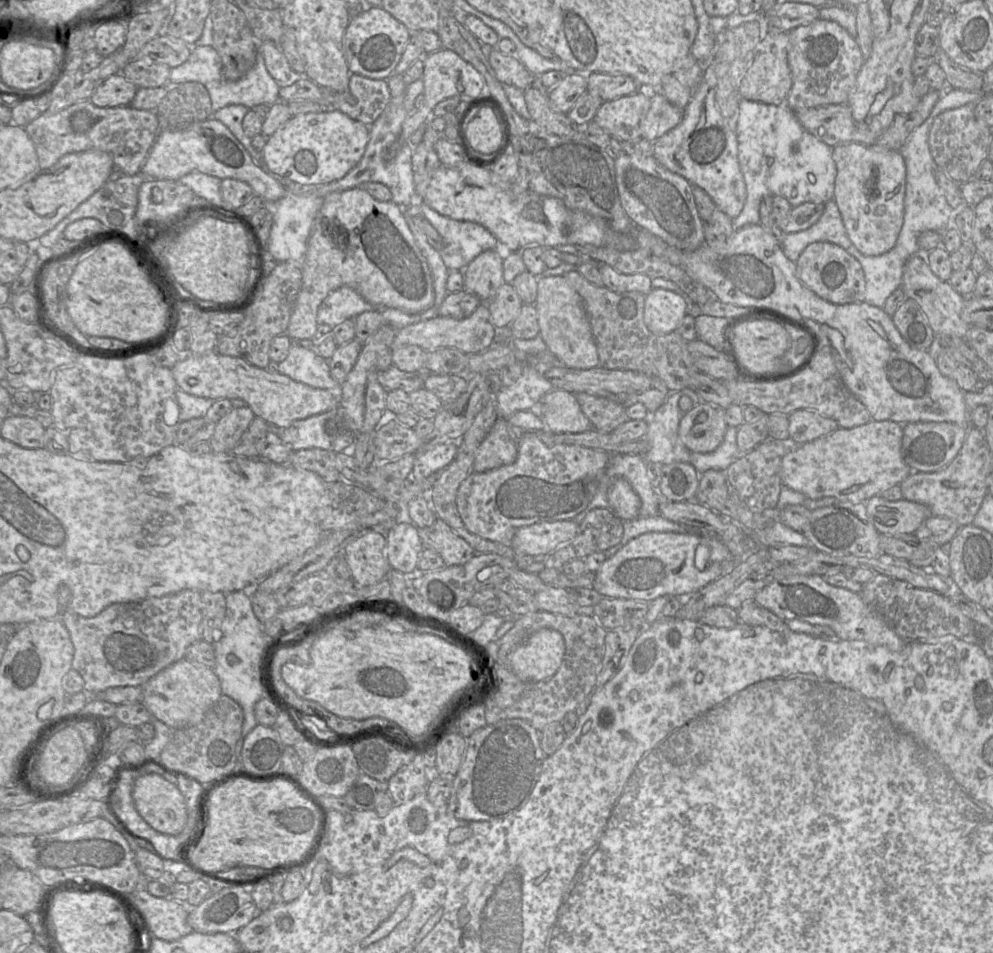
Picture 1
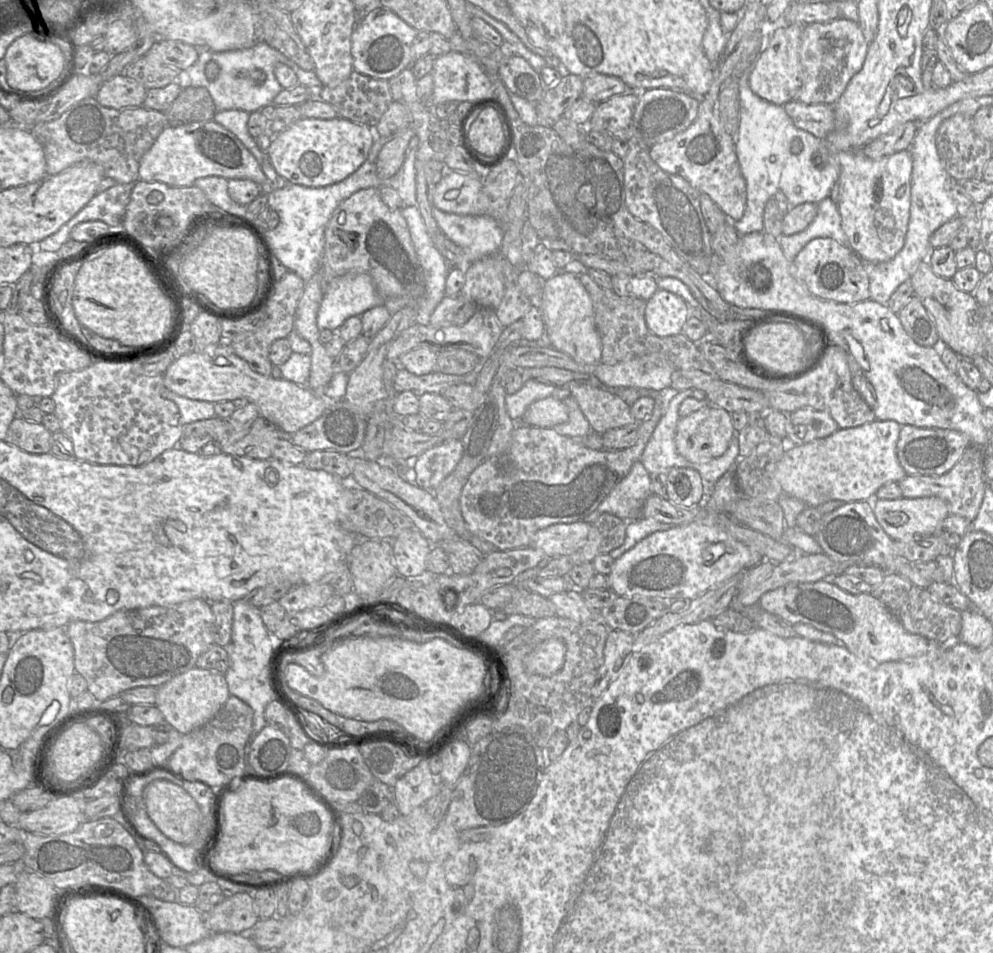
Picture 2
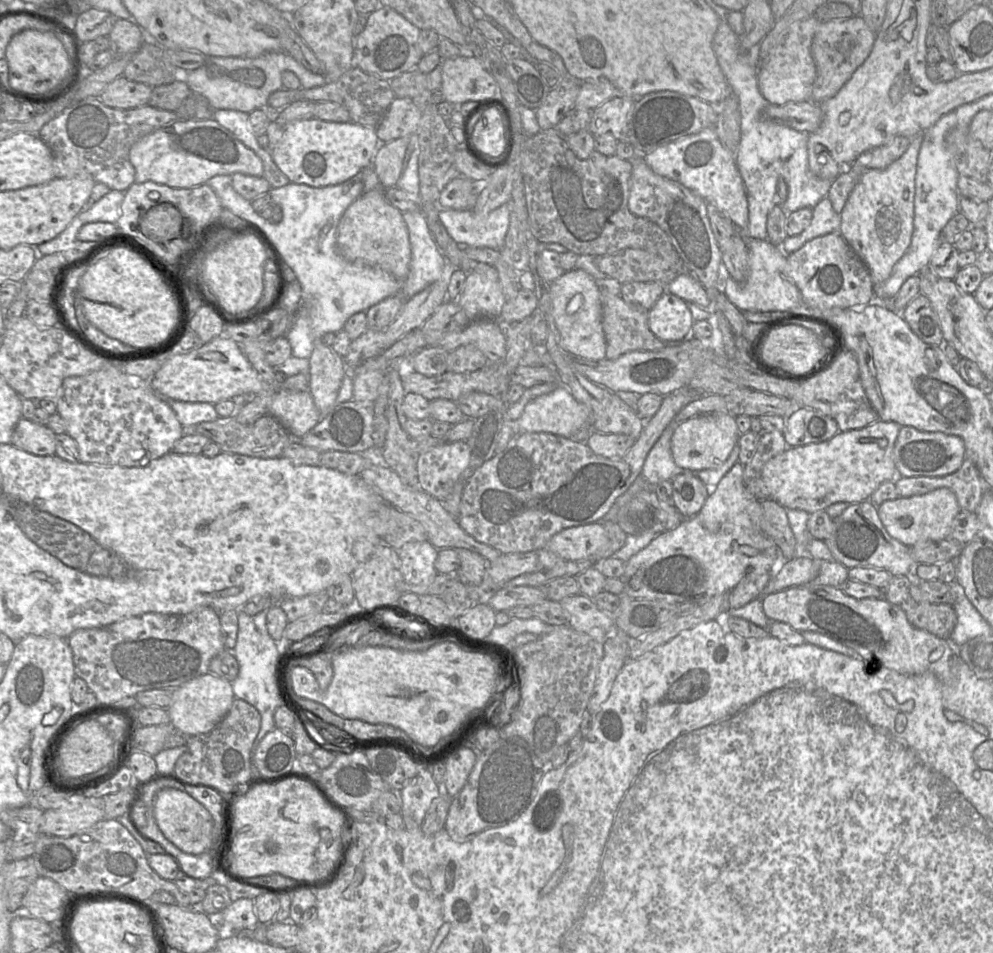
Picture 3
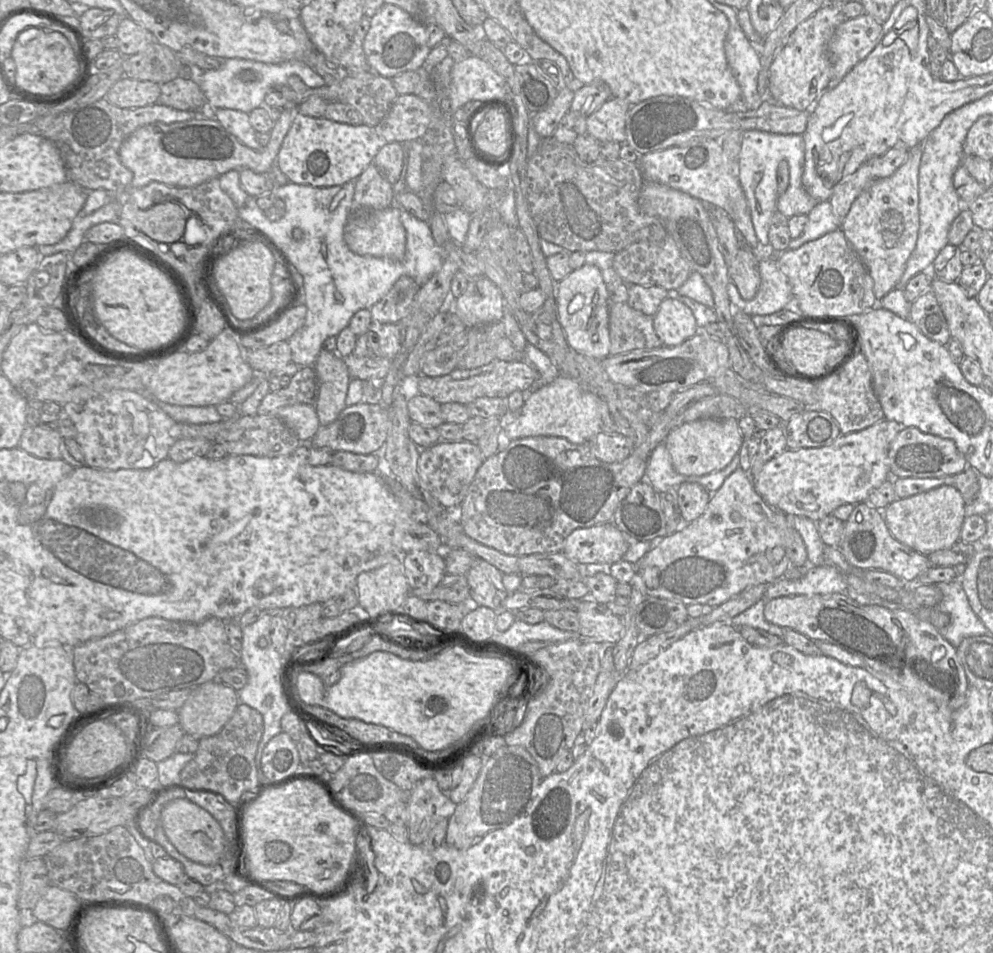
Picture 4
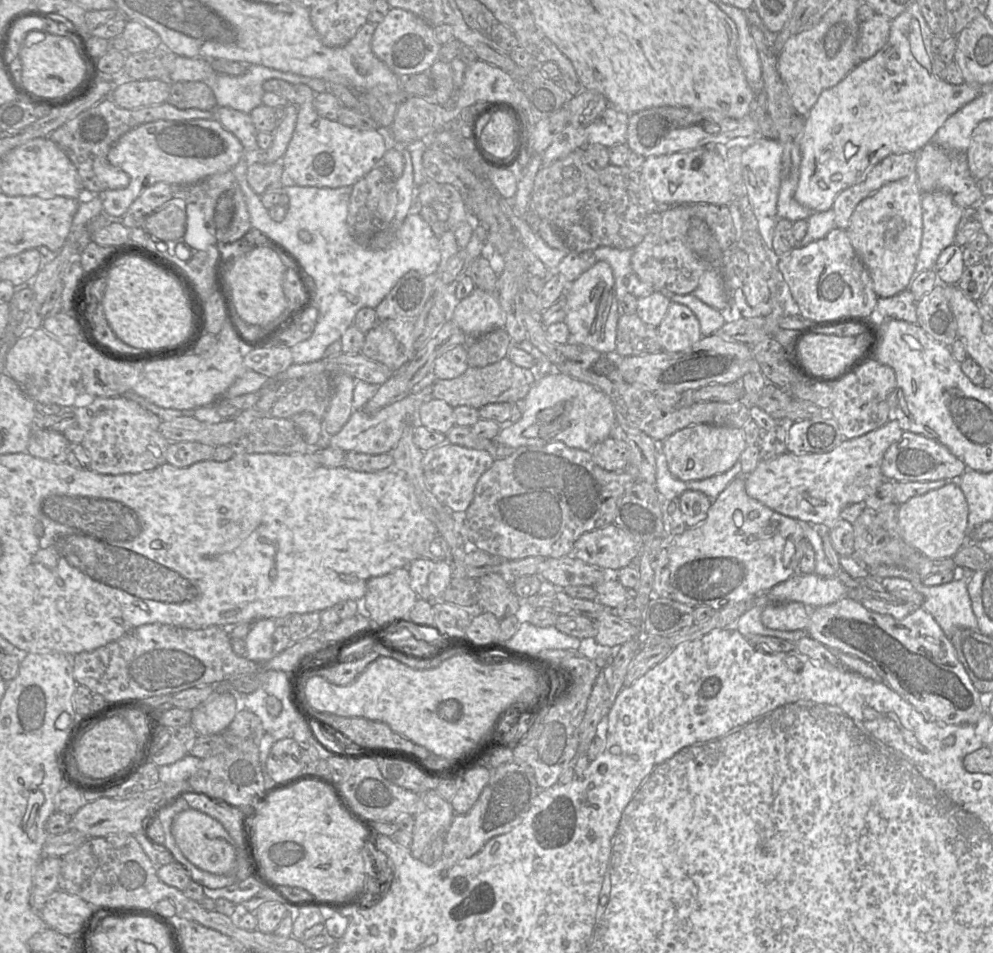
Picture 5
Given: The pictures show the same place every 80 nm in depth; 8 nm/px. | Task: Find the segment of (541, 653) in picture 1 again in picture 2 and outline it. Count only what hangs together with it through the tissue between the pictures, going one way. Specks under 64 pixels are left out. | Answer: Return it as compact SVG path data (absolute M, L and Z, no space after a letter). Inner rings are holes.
M548 639L538 644L525 658L528 673L550 677L559 672L564 664L566 647L562 640Z

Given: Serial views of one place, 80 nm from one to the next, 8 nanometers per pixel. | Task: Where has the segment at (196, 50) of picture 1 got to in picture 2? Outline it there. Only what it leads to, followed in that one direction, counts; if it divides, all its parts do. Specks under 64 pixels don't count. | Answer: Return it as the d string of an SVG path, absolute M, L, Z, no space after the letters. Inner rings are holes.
M258 42L253 47L241 50L213 52L203 50L199 52L197 61L185 70L181 70L173 83L178 84L181 88L203 87L206 88L215 104L216 110L244 110L248 113L259 111L266 105L273 104L274 98L283 89L277 81L274 69L278 63L289 66L298 78L299 84L304 85L312 90L319 90L323 85L314 71L305 71L295 62L284 56L275 48L272 48L265 42ZM213 61L219 66L219 74L214 80L207 78L205 74L206 65ZM254 70L261 70L265 79L260 83L255 83L248 74Z

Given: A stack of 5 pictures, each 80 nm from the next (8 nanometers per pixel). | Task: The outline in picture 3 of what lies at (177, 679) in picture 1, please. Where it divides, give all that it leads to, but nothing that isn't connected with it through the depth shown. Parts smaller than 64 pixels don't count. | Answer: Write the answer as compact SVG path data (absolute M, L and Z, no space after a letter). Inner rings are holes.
M208 672L174 689L167 708L170 723L190 736L207 733L225 717L234 698L231 682Z

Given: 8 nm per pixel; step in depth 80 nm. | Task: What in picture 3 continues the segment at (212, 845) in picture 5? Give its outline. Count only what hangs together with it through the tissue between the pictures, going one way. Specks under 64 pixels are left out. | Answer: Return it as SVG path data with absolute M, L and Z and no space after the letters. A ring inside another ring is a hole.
M176 788L159 791L155 795L153 814L166 839L184 853L200 855L212 849L213 819L207 809L185 791Z

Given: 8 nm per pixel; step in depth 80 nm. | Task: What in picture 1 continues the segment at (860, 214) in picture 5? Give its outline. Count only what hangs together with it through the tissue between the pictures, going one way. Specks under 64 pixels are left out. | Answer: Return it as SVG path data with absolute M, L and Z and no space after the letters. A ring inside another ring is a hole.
M857 142L832 148L837 175L833 200L841 213L847 236L866 256L878 256L894 247L904 221L906 165L897 150Z

